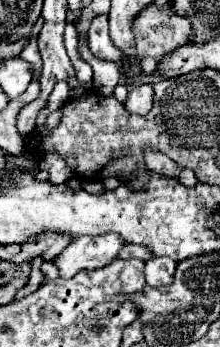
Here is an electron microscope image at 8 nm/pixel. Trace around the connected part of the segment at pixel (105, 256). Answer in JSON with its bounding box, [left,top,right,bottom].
[56,233,124,277]

